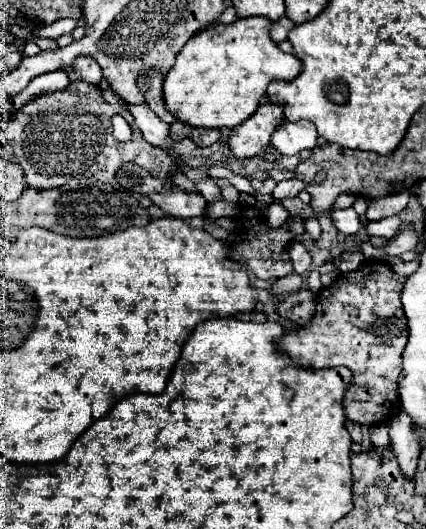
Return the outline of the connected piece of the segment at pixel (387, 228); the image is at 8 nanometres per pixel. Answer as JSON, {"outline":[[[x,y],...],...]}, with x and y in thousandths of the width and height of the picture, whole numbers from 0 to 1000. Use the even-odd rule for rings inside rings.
{"outline":[[[920,406],[920,410],[906,410],[906,414],[887,414],[887,418],[873,418],[859,425],[859,440],[864,444],[892,444],[892,448],[906,448],[906,452],[920,452],[934,433],[939,433],[939,410]]]}

